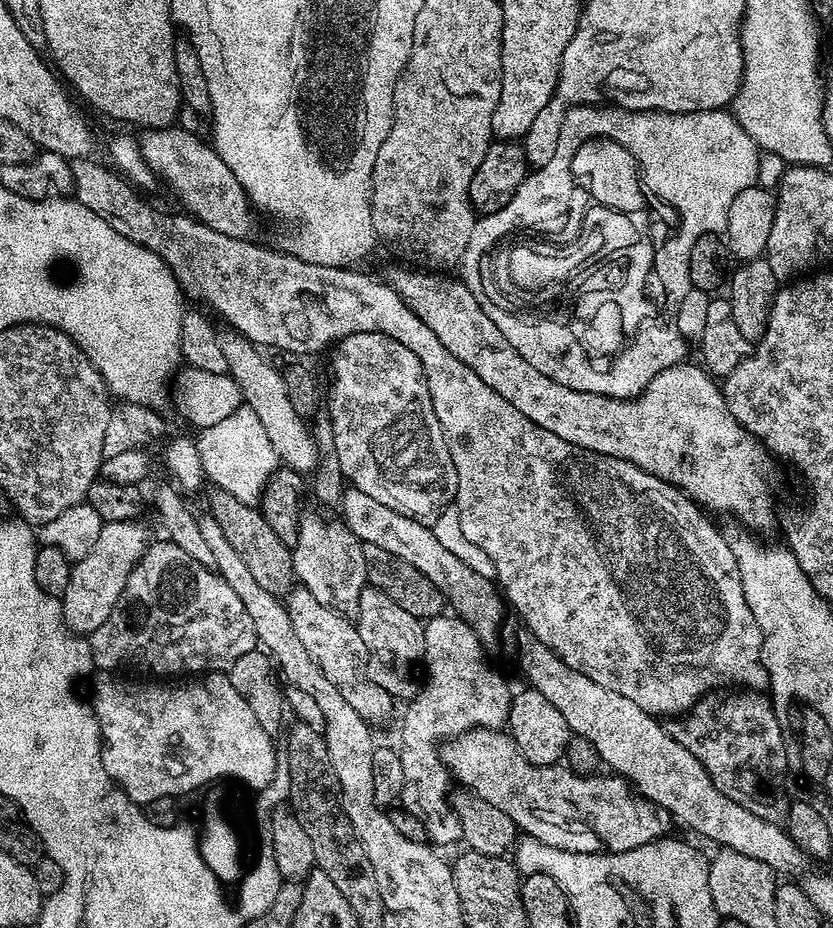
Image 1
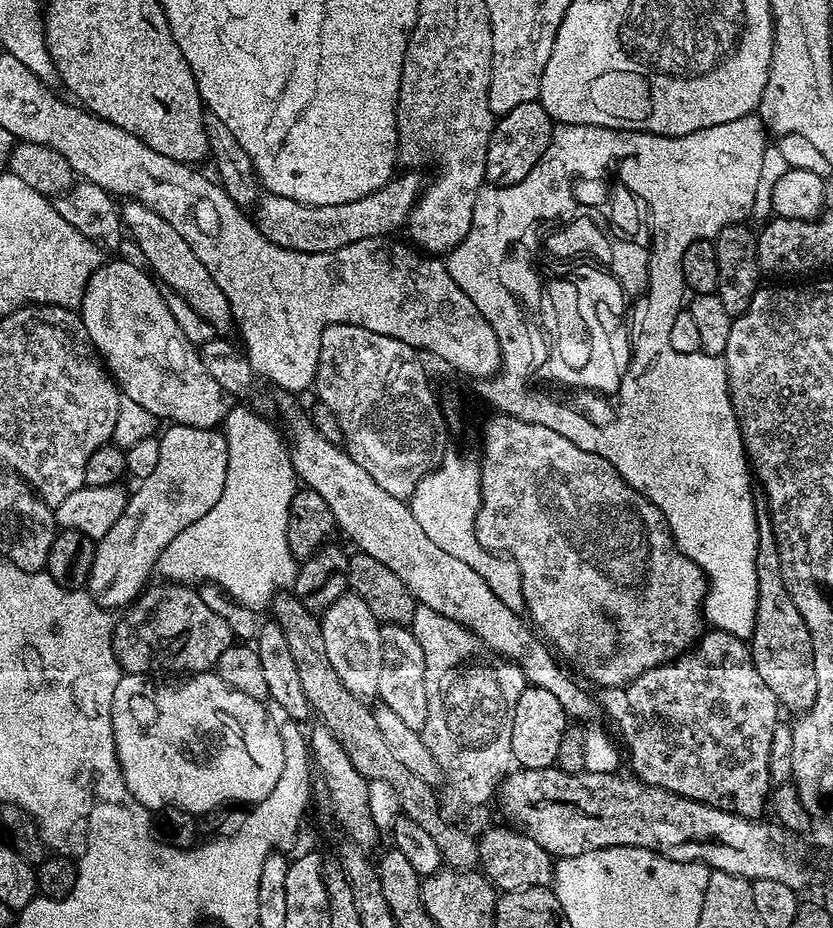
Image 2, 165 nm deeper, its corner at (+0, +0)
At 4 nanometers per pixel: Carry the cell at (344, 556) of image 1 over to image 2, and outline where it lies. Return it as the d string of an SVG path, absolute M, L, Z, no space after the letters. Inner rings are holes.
M354 594L338 597L319 617L323 641L326 642L327 657L334 671L350 694L359 700L367 701L375 697L379 690L379 670L383 664L383 640L380 637L381 621Z

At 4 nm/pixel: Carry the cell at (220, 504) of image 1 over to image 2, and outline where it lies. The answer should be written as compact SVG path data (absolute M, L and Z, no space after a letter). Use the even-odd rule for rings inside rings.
M282 594L276 597L270 605L270 610L273 610L273 619L282 626L286 642L289 643L290 654L293 655L298 678L301 679L302 690L305 691L309 709L315 715L316 713L320 715L319 723L323 727L328 728L330 734L334 734L334 738L338 738L342 750L346 750L346 754L350 754L350 762L354 762L354 768L358 770L358 774L362 774L367 781L377 780L378 782L388 783L394 790L394 794L398 794L401 813L410 817L414 822L418 822L418 826L424 827L430 834L430 838L434 838L434 843L438 845L438 850L442 854L444 864L447 867L456 868L459 872L475 869L480 862L480 845L477 837L475 835L471 836L466 829L459 828L456 824L451 824L440 813L440 800L436 797L437 789L431 784L422 782L422 778L418 778L418 774L410 774L410 770L406 770L406 766L402 766L402 762L398 762L398 757L391 752L390 745L383 740L382 730L378 730L375 711L365 701L359 700L356 696L350 694L346 686L342 686L341 679L338 678L338 674L334 671L334 666L330 663L330 658L327 657L326 642L323 641L317 615L306 610L306 606L294 594Z

